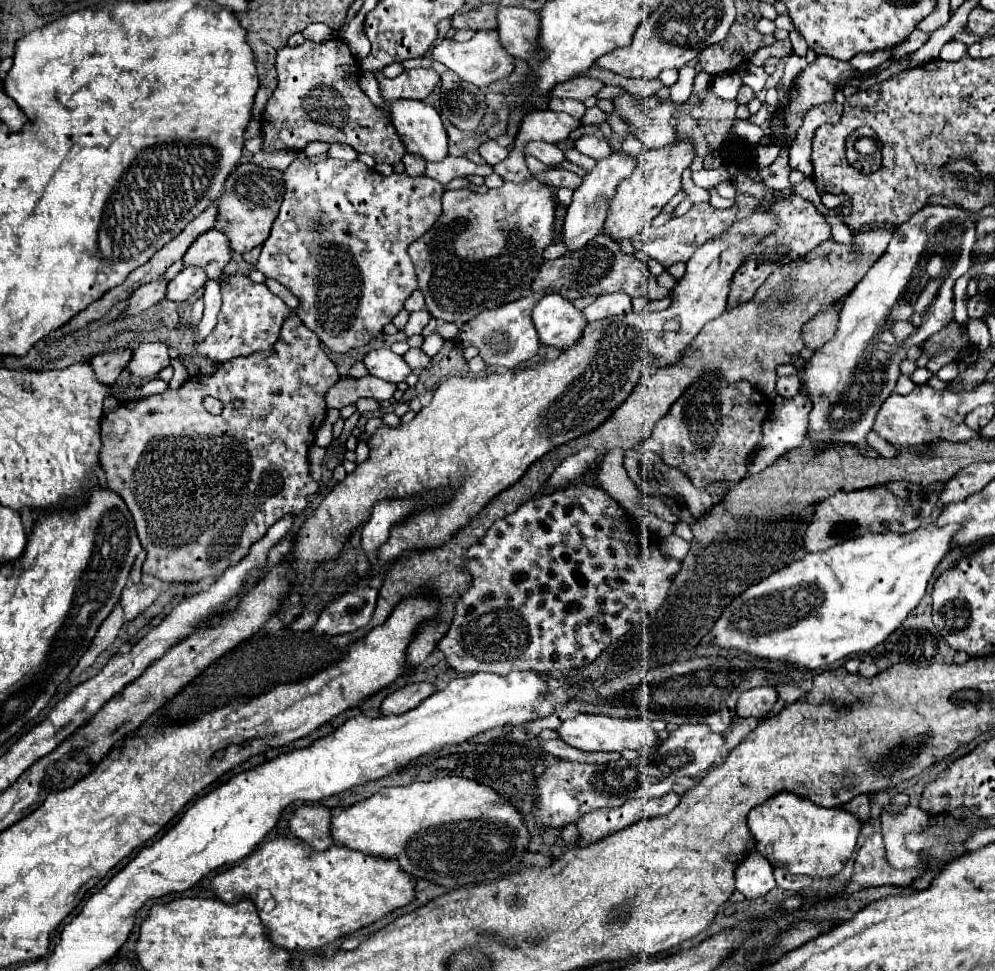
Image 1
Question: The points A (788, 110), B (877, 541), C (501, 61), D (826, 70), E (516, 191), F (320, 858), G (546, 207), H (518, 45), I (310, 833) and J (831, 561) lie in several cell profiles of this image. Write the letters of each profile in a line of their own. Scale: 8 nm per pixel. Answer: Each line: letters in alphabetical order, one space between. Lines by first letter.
A D
B J
C
E G
F
H
I

